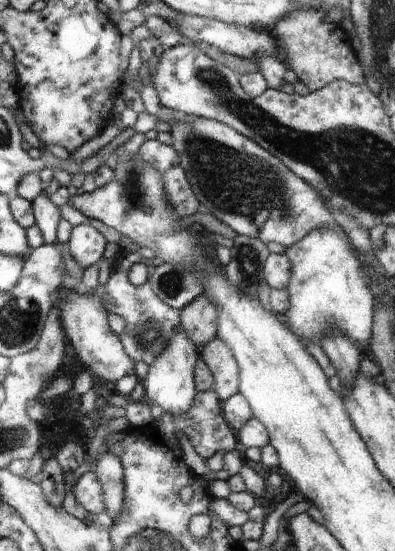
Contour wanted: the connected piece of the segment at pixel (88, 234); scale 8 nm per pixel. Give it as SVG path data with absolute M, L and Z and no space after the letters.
M91 225L74 226L70 230L69 236L70 253L84 269L92 267L94 262L98 262L102 258L106 238L98 230L94 230Z

